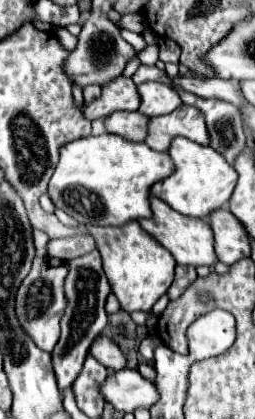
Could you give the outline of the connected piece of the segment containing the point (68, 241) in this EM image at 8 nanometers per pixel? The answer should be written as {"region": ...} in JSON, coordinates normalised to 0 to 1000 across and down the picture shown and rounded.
{"region":[[[349,561],[200,570],[184,580],[184,613],[239,618],[239,623],[278,623],[294,613],[318,613],[318,609],[365,599],[365,594],[373,594],[373,580]]]}

